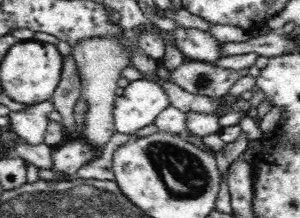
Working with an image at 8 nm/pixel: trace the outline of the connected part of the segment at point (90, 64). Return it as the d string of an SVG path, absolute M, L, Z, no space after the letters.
M140 24L133 29L122 31L118 36L98 36L98 38L84 38L78 40L72 47L72 56L76 61L76 68L82 77L82 99L89 102L89 111L86 115L85 124L87 131L82 136L90 145L102 150L115 131L114 110L112 103L116 97L114 90L118 87L116 82L122 76L122 72L130 66L130 58L139 49L140 32L152 32L162 41L169 42L177 48L175 34L172 31L162 30L148 24Z

